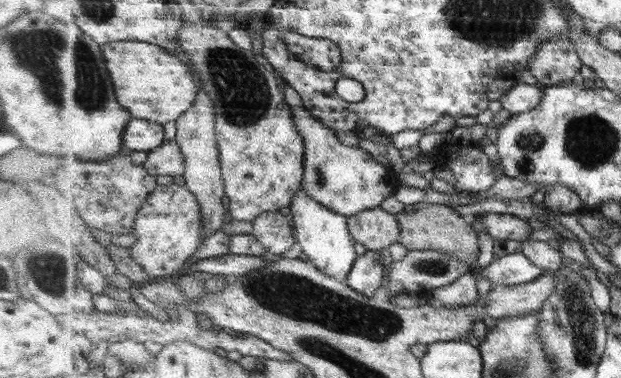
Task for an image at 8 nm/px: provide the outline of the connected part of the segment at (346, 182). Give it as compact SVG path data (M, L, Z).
M283 81L281 86L284 100L292 109L292 117L297 125L296 131L306 142L303 188L310 197L316 198L322 205L328 206L341 216L349 218L358 212L377 208L384 200L395 195L398 186L401 185L401 179L386 163L378 163L360 147L348 147L340 143L335 131L303 106L301 96L294 88Z

